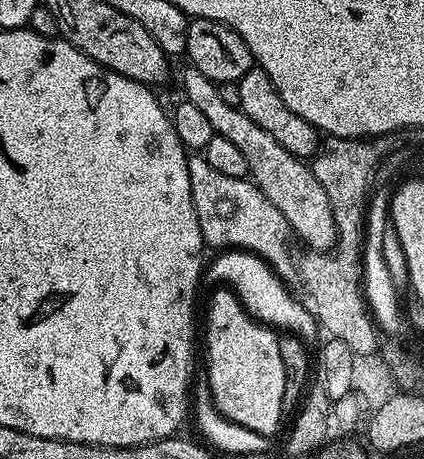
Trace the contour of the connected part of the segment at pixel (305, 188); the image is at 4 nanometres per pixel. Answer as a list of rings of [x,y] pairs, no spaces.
[[[191,66],[181,74],[183,97],[192,102],[210,121],[218,136],[229,139],[238,146],[245,157],[249,179],[262,190],[287,220],[291,233],[306,244],[311,251],[329,251],[335,247],[336,223],[333,208],[322,184],[314,176],[311,167],[301,158],[290,154],[270,134],[250,121],[240,108],[228,106],[220,89],[201,71]]]

